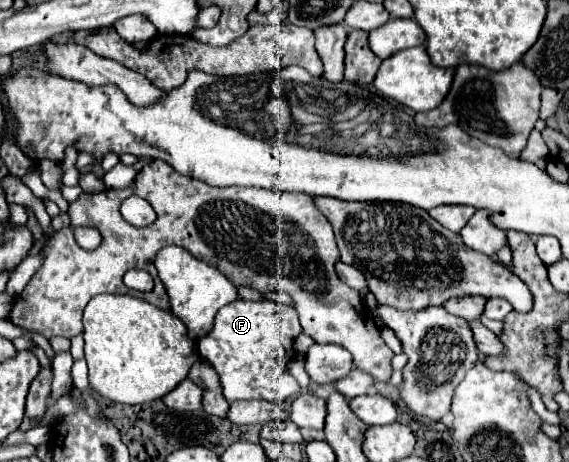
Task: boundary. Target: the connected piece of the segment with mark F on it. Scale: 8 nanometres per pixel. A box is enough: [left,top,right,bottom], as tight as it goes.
[198,298,300,404]

